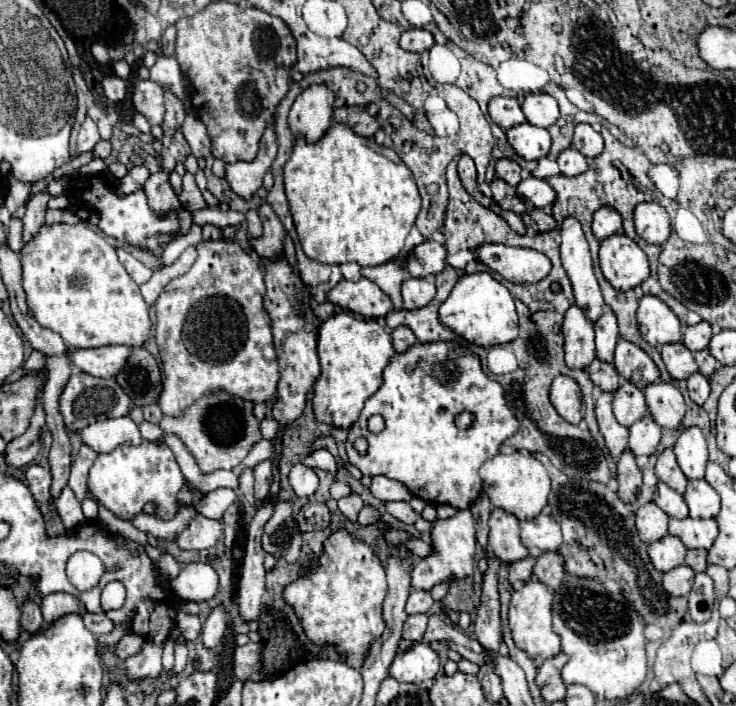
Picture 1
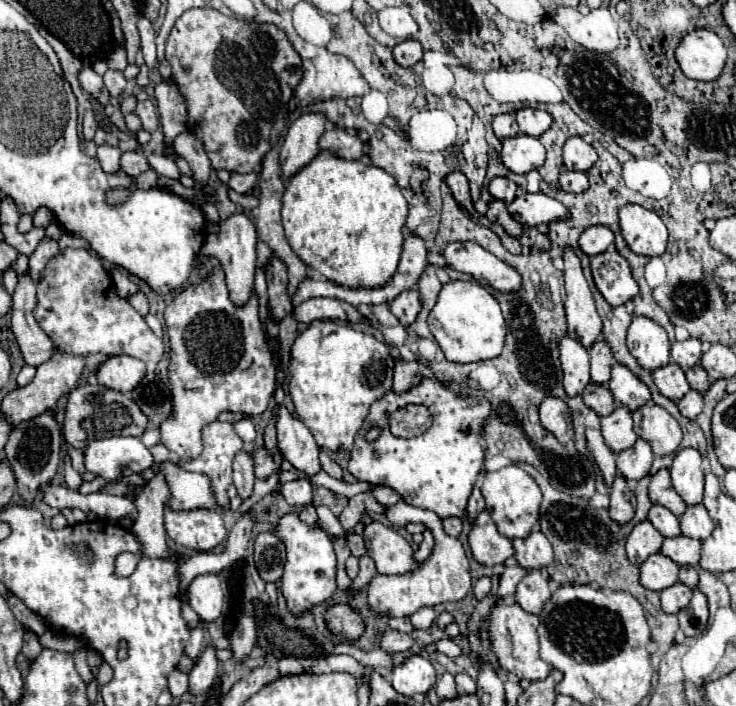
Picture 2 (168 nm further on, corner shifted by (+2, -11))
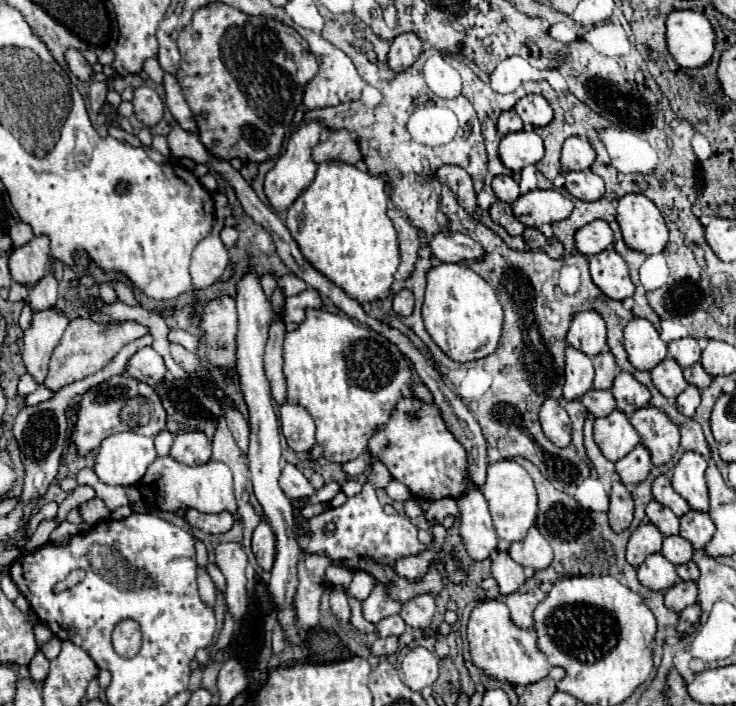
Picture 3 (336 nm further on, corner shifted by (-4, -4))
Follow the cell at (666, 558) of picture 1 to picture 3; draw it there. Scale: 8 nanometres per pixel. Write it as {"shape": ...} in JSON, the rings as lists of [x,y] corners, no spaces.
{"shape":[[[651,554],[639,568],[637,568],[639,582],[649,590],[667,590],[671,588],[679,576],[675,566],[663,554]]]}

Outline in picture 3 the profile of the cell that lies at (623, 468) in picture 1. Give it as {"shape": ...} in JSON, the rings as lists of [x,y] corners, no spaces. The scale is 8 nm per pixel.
{"shape":[[[615,476],[611,488],[611,506],[609,506],[609,524],[613,532],[623,532],[633,520],[633,498],[625,490],[623,482]]]}

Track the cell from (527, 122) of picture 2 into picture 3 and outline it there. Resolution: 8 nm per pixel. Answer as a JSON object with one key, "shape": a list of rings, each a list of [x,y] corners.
{"shape":[[[527,94],[521,100],[517,100],[515,112],[521,116],[523,124],[533,126],[533,128],[547,126],[553,120],[553,108],[539,94]]]}

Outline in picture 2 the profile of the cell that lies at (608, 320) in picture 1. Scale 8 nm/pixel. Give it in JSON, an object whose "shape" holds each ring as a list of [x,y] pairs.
{"shape":[[[595,341],[593,347],[589,349],[591,357],[591,381],[599,385],[607,385],[611,377],[611,367],[615,363],[611,347],[607,341]]]}

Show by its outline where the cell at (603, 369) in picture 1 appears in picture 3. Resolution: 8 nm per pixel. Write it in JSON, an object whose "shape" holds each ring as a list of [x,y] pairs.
{"shape":[[[589,390],[583,398],[581,404],[587,408],[589,414],[593,414],[595,418],[603,418],[609,416],[615,410],[615,398],[611,394],[611,390]]]}

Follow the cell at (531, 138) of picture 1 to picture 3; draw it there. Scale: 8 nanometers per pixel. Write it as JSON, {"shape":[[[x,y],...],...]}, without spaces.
{"shape":[[[513,132],[501,138],[499,158],[511,172],[521,172],[527,164],[537,164],[543,158],[543,140],[537,132]]]}

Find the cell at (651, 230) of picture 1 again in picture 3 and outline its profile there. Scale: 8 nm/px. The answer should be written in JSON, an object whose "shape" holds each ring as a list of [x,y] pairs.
{"shape":[[[627,194],[619,200],[617,222],[631,250],[651,256],[667,246],[667,224],[657,206],[643,194]]]}

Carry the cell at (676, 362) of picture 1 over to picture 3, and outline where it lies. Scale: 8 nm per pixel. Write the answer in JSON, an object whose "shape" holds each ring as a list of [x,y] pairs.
{"shape":[[[667,356],[651,370],[651,380],[653,380],[653,386],[669,400],[677,398],[687,388],[683,370],[671,356]]]}

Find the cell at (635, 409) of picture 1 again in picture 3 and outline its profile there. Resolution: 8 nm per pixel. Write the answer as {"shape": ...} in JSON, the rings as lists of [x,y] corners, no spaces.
{"shape":[[[613,410],[609,416],[595,420],[593,438],[603,456],[611,462],[627,456],[639,444],[639,434],[631,426],[629,416],[619,410]]]}

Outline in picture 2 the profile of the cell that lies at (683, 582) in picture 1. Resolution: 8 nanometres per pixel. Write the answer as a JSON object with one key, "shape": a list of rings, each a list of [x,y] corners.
{"shape":[[[675,583],[667,589],[661,591],[661,607],[665,613],[677,613],[681,609],[685,609],[691,601],[691,589],[683,583]]]}

